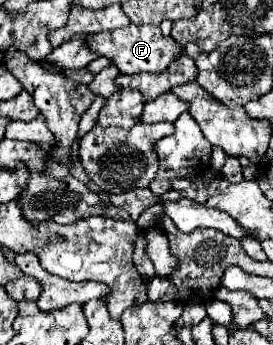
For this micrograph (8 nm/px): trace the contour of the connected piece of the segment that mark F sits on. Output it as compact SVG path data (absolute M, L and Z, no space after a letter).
M135 24L121 28L121 30L107 30L99 32L95 36L89 36L87 44L91 50L95 50L99 56L109 58L115 66L119 66L121 74L139 74L139 72L163 72L173 60L179 58L183 48L173 40L165 38L159 30L159 26L147 26L139 28Z

